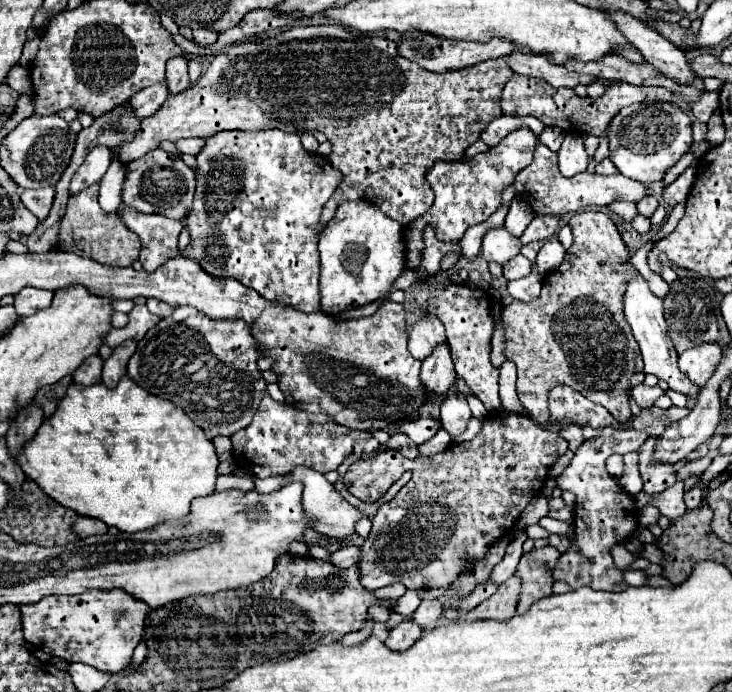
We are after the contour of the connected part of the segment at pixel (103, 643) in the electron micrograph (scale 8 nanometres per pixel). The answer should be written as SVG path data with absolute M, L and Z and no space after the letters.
M86 590L80 596L48 596L32 606L20 606L20 612L24 638L30 644L68 662L82 662L106 674L120 674L132 664L134 648L142 638L144 620L152 608L124 590Z

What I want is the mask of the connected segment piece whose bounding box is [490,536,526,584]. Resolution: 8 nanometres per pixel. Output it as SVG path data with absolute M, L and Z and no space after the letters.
M526 536L518 538L518 540L512 540L508 550L506 550L506 556L502 558L502 562L498 562L490 574L490 580L494 584L502 584L508 576L512 576L518 568L518 562L520 562L520 556L522 556L522 542L526 540Z

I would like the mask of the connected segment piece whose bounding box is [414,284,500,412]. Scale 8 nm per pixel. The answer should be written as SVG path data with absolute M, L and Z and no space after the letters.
M418 284L414 288L416 302L426 308L428 314L434 314L442 320L454 360L454 368L458 378L466 380L472 394L482 400L488 412L500 408L498 398L498 368L490 362L490 336L494 332L494 318L492 318L492 298L482 288L472 288L466 284L450 284L446 288L434 288L430 284Z

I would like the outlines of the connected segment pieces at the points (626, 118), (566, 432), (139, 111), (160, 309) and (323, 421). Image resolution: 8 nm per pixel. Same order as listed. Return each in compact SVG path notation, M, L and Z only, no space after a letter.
M640 102L622 108L608 126L610 160L620 174L652 184L662 180L664 174L680 160L692 144L692 120L674 102Z
M546 426L544 429L552 432L557 431L559 435L568 442L568 446L570 446L570 450L572 450L572 452L576 452L576 450L578 450L578 446L584 442L582 428L580 428L580 426L568 426L568 428L564 428L560 431L558 431L555 426Z
M158 82L156 86L148 86L144 90L140 90L132 100L132 110L138 118L146 118L150 114L154 114L162 104L164 100L168 98L168 86L164 82Z
M148 298L146 306L148 306L148 310L150 310L152 314L156 314L156 316L160 316L160 318L166 318L166 316L170 316L170 314L174 312L174 306L168 306L168 304L164 304L164 302L156 300L156 298Z
M268 392L262 394L262 402L244 430L232 434L232 458L236 466L244 472L252 472L256 478L268 478L278 474L288 474L296 466L308 466L322 474L336 470L352 448L360 440L370 440L372 434L366 430L352 430L334 422L332 416L324 412L308 412L296 406L276 402Z

